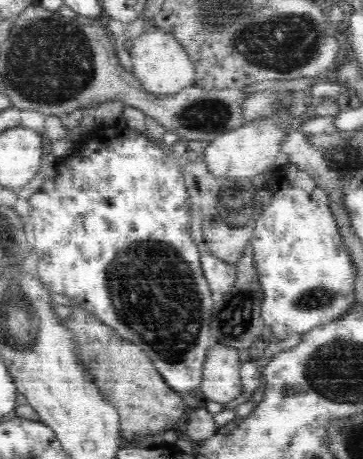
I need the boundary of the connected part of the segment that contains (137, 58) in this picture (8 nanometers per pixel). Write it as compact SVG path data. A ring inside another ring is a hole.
M158 27L148 29L137 37L131 48L129 53L132 57L133 76L148 93L155 93L156 97L174 96L194 85L196 69L191 55L173 33Z

